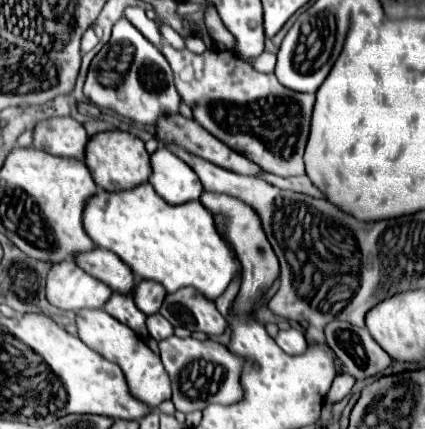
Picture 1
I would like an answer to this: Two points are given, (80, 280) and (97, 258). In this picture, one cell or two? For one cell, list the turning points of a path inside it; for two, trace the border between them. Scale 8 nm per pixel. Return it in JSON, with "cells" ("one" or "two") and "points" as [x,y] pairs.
{"cells":"two","points":[[73,259],[80,269],[86,271],[88,275],[92,275],[92,277],[107,283],[108,287],[111,287],[113,291]]}

